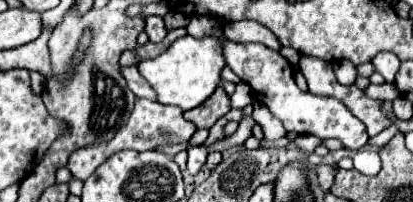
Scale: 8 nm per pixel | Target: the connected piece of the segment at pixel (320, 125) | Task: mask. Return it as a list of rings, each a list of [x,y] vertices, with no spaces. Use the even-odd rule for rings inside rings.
[[[193,16],[187,32],[195,38],[207,36],[207,34],[215,34],[221,40],[225,40],[225,58],[227,58],[227,66],[243,80],[247,82],[255,96],[283,122],[285,130],[293,130],[297,134],[313,134],[319,138],[337,138],[343,142],[345,148],[349,150],[359,150],[365,146],[365,142],[369,140],[367,130],[363,126],[363,122],[359,122],[339,100],[335,98],[325,98],[325,96],[311,96],[309,92],[301,92],[293,80],[293,66],[275,50],[269,50],[263,44],[237,44],[231,42],[223,36],[221,24],[211,18],[211,16]]]

